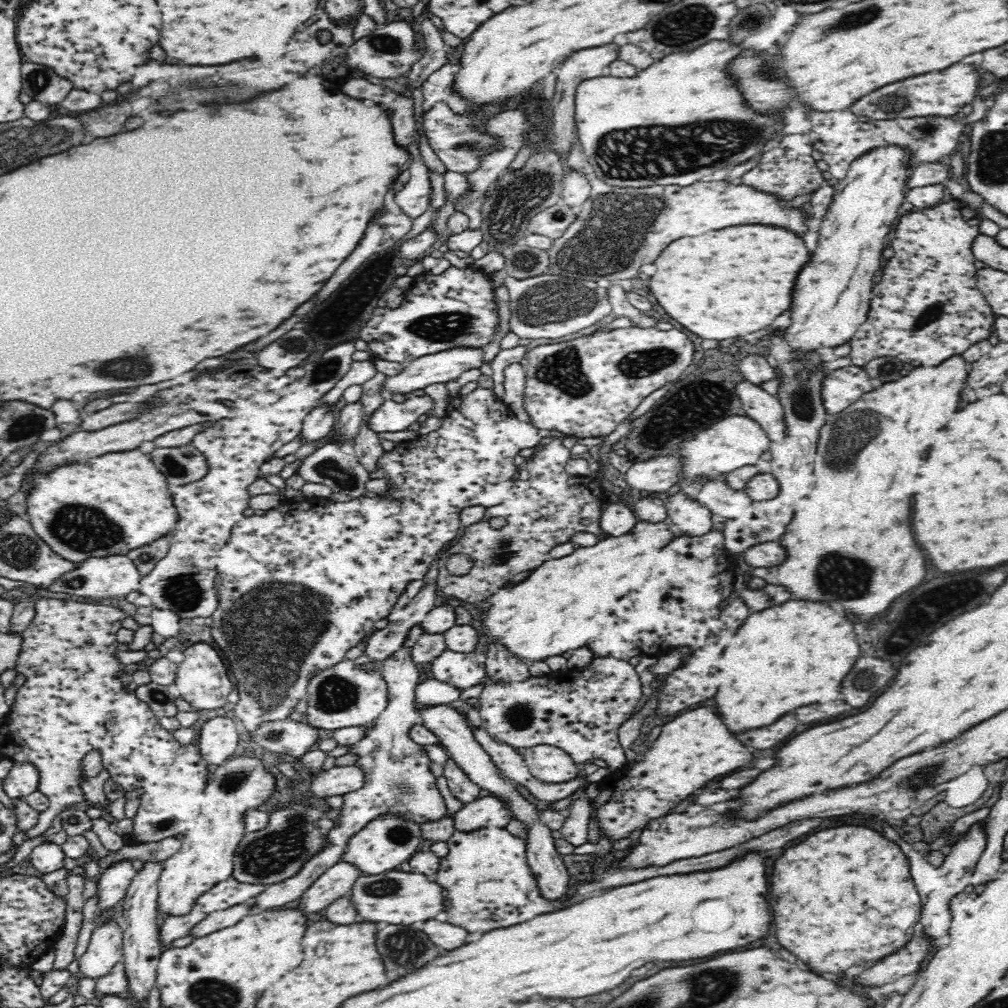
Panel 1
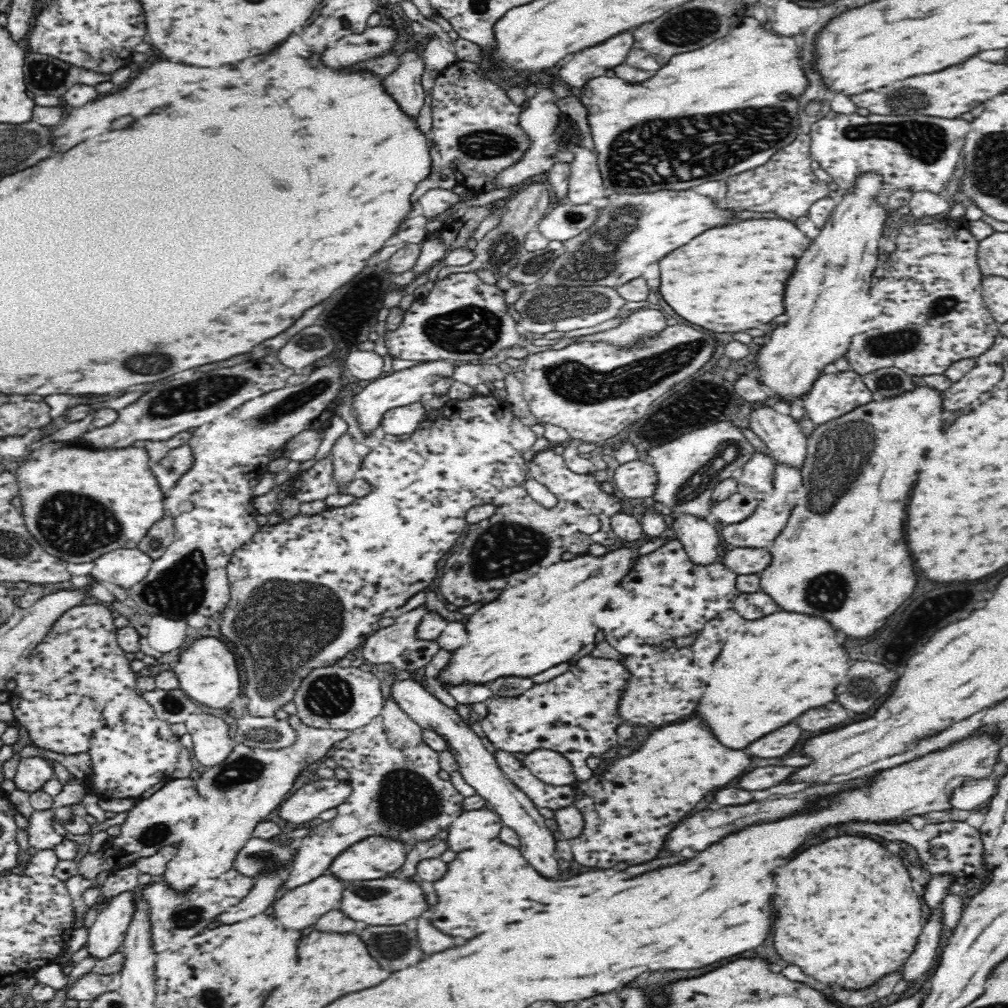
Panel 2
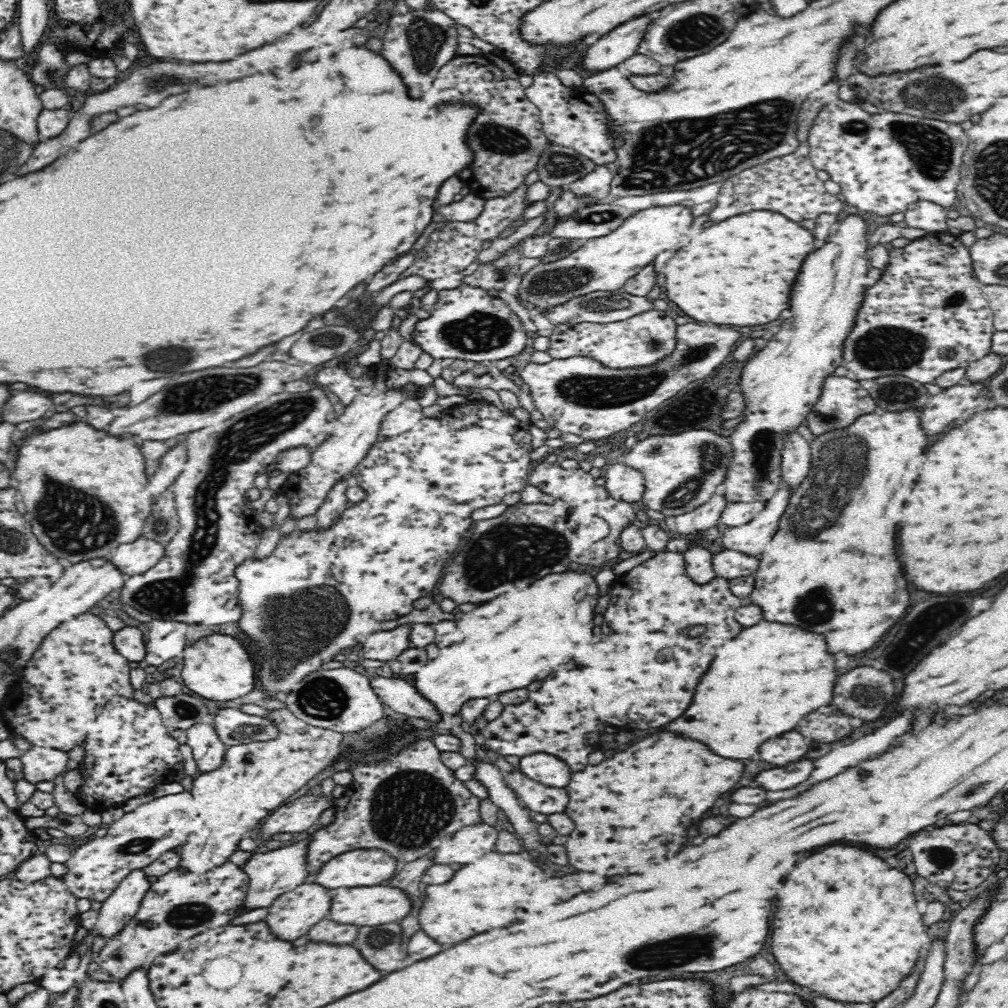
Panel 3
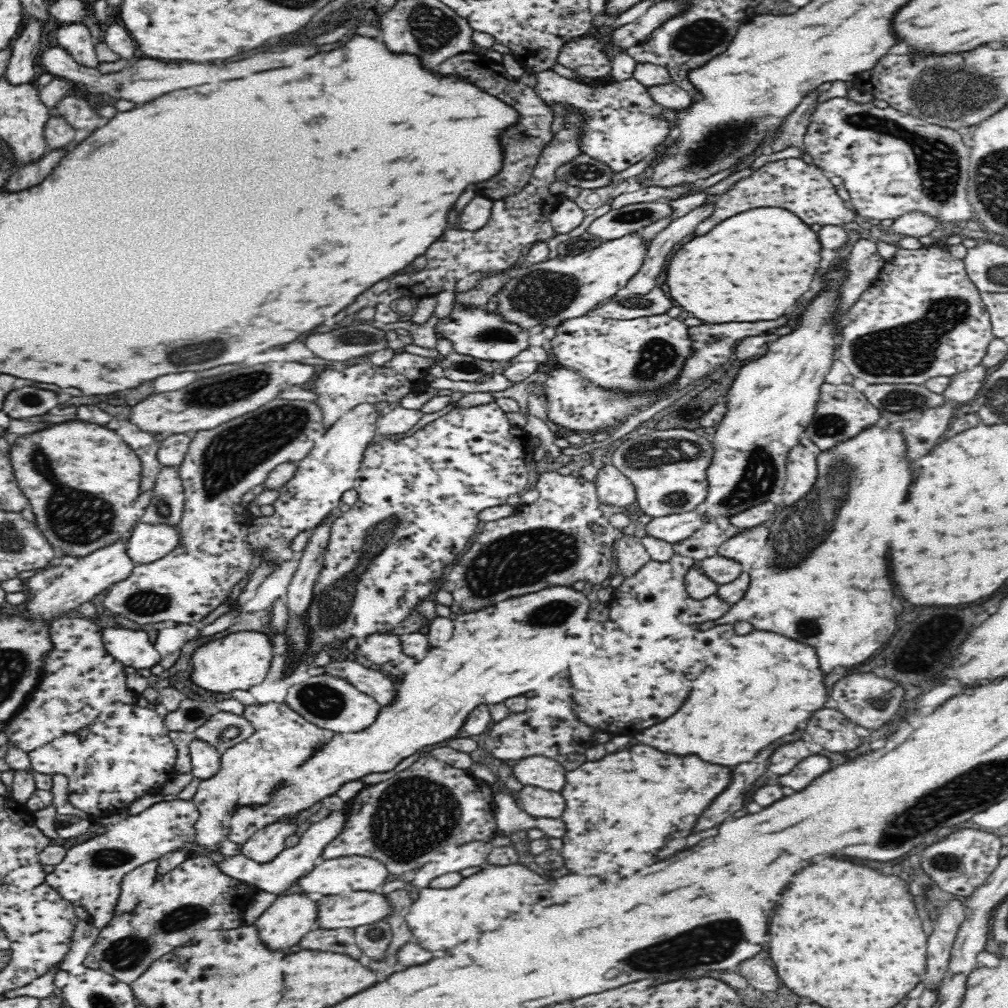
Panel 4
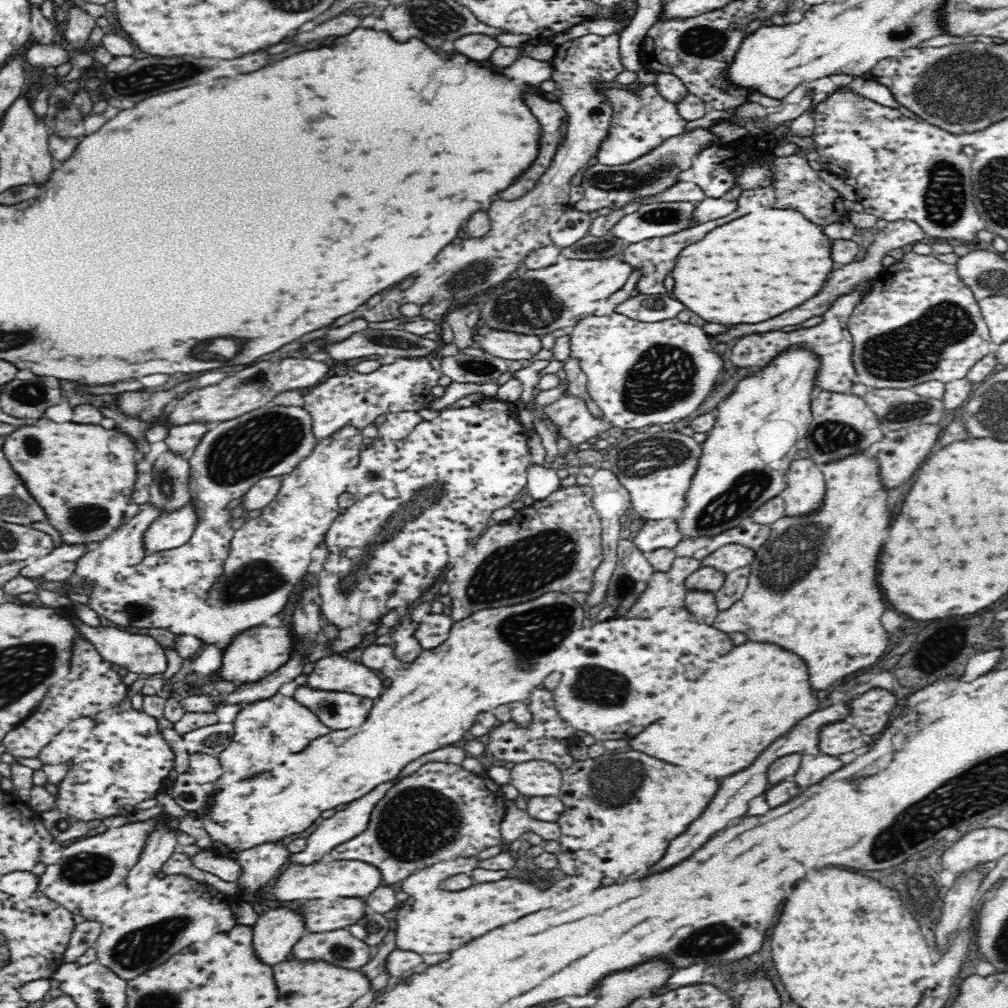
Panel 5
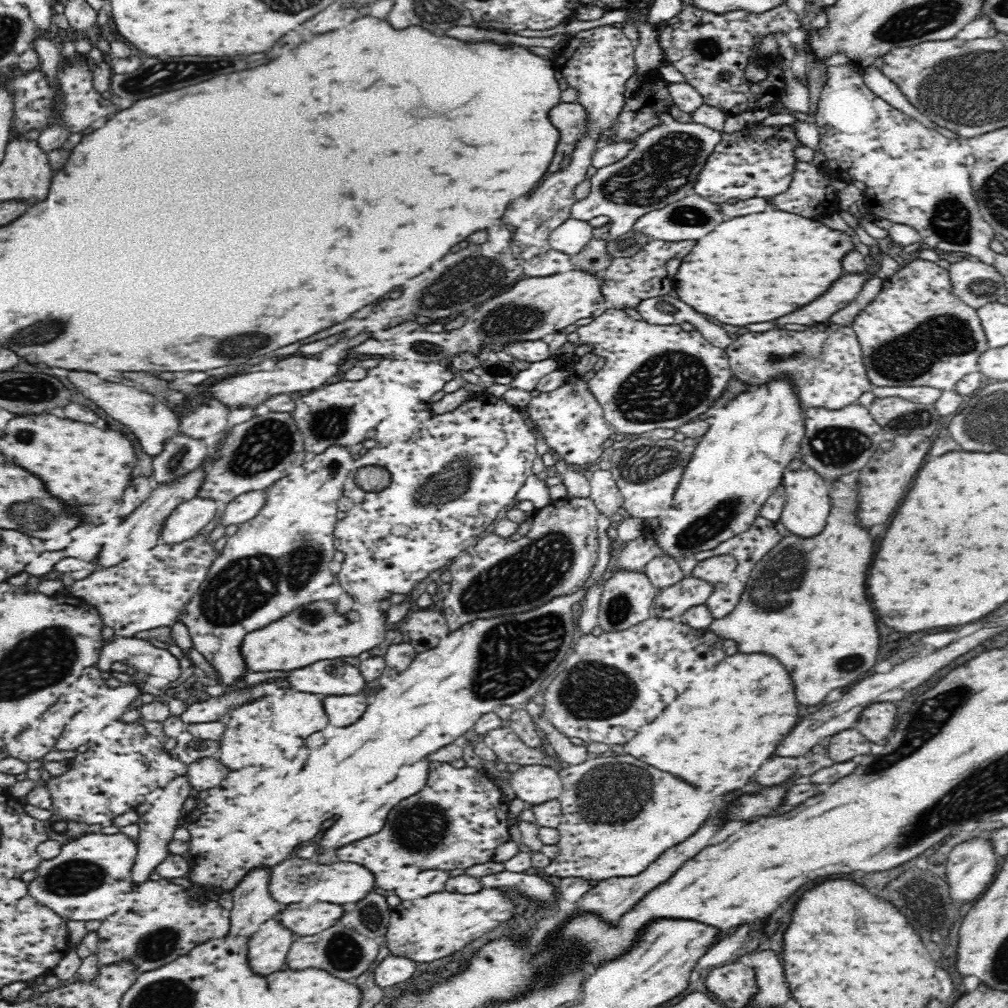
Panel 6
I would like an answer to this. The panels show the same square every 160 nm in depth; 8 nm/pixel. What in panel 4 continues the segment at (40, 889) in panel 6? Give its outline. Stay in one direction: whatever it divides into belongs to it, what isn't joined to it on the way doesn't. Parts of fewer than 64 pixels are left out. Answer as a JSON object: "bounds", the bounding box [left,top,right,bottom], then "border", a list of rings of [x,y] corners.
{"bounds":[46,798,198,930],"border":[[[178,798],[152,804],[148,810],[144,810],[136,816],[128,815],[116,824],[107,825],[104,834],[72,846],[67,850],[64,860],[54,866],[54,870],[46,875],[46,883],[57,890],[68,903],[74,906],[84,906],[90,914],[89,917],[92,917],[96,928],[102,930],[113,918],[123,876],[143,864],[157,861],[169,852],[183,850],[186,842],[194,840],[194,824],[198,820],[198,814],[198,807],[192,800]]]}

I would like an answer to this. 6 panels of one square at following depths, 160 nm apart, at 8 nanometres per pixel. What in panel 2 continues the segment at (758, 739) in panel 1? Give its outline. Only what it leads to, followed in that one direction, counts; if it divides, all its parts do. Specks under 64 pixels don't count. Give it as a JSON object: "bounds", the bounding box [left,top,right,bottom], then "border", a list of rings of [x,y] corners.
{"bounds":[746,724,802,758],"border":[[[786,724],[784,728],[778,728],[778,732],[770,732],[770,736],[762,736],[762,740],[756,740],[746,750],[748,754],[758,754],[760,758],[778,758],[786,752],[790,752],[798,740],[802,730],[796,724]]]}

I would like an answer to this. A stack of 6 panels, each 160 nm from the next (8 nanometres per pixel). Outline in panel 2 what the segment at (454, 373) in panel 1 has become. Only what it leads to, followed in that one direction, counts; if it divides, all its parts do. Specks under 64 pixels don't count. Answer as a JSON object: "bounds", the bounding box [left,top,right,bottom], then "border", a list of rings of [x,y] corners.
{"bounds":[352,360,476,434],"border":[[[450,360],[420,362],[403,370],[384,374],[379,379],[367,384],[363,387],[363,390],[352,399],[353,412],[358,416],[358,423],[360,423],[362,431],[368,434],[379,434],[380,422],[386,410],[420,401],[421,396],[429,392],[436,381],[447,379],[448,377],[452,379],[452,384],[448,390],[448,397],[450,399],[468,399],[476,394],[474,387],[468,386],[468,384],[464,384],[464,382],[460,382],[453,378],[455,368],[460,363],[461,362]]]}

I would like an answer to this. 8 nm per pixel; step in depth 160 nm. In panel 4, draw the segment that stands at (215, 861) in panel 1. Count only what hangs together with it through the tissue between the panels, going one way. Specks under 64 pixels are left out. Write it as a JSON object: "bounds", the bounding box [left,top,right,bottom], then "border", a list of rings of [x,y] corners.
{"bounds":[191,703,334,852],"border":[[[270,703],[259,706],[247,706],[244,709],[243,717],[252,723],[255,731],[250,738],[227,748],[221,753],[221,767],[212,778],[199,782],[195,794],[191,800],[198,807],[199,814],[196,824],[194,824],[194,840],[198,846],[208,852],[219,851],[219,846],[227,840],[230,832],[231,816],[242,807],[254,807],[265,805],[273,792],[310,757],[321,749],[328,741],[334,738],[333,730],[326,730],[324,727],[310,723],[302,718],[294,709],[290,709],[284,703]]]}

